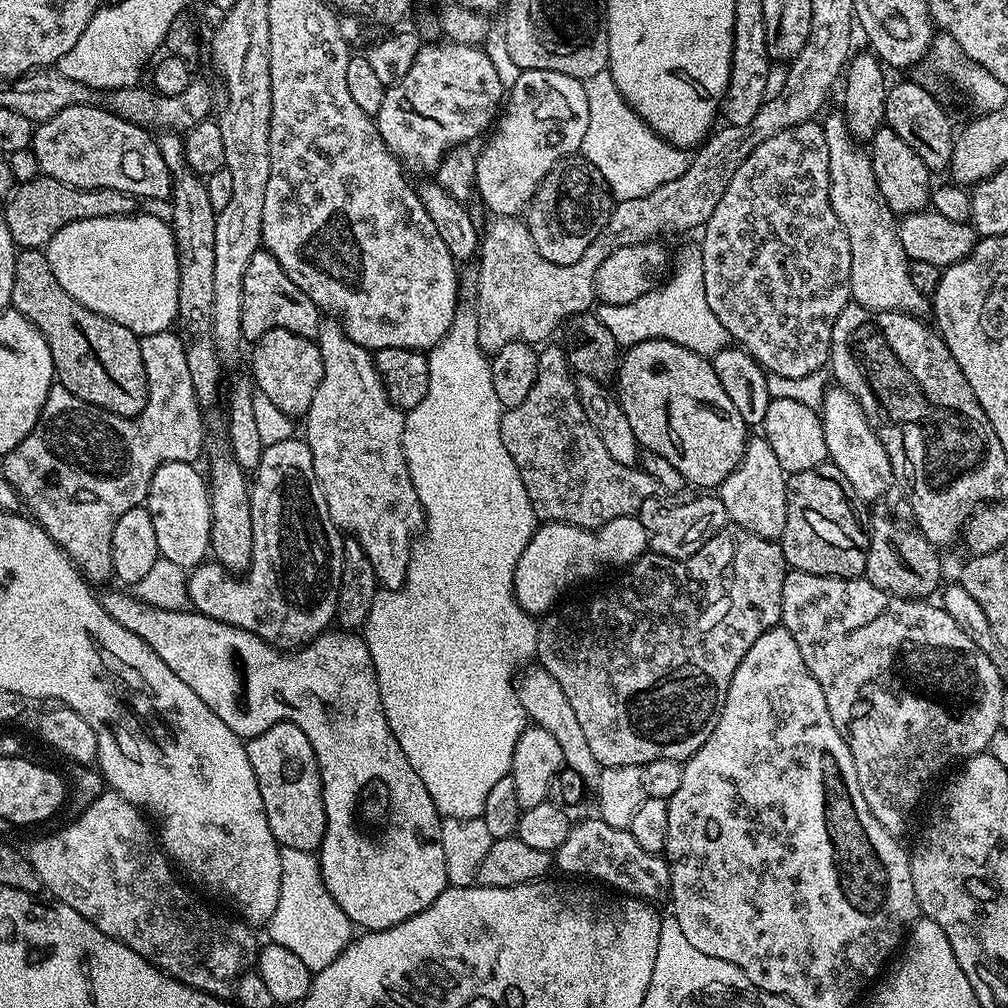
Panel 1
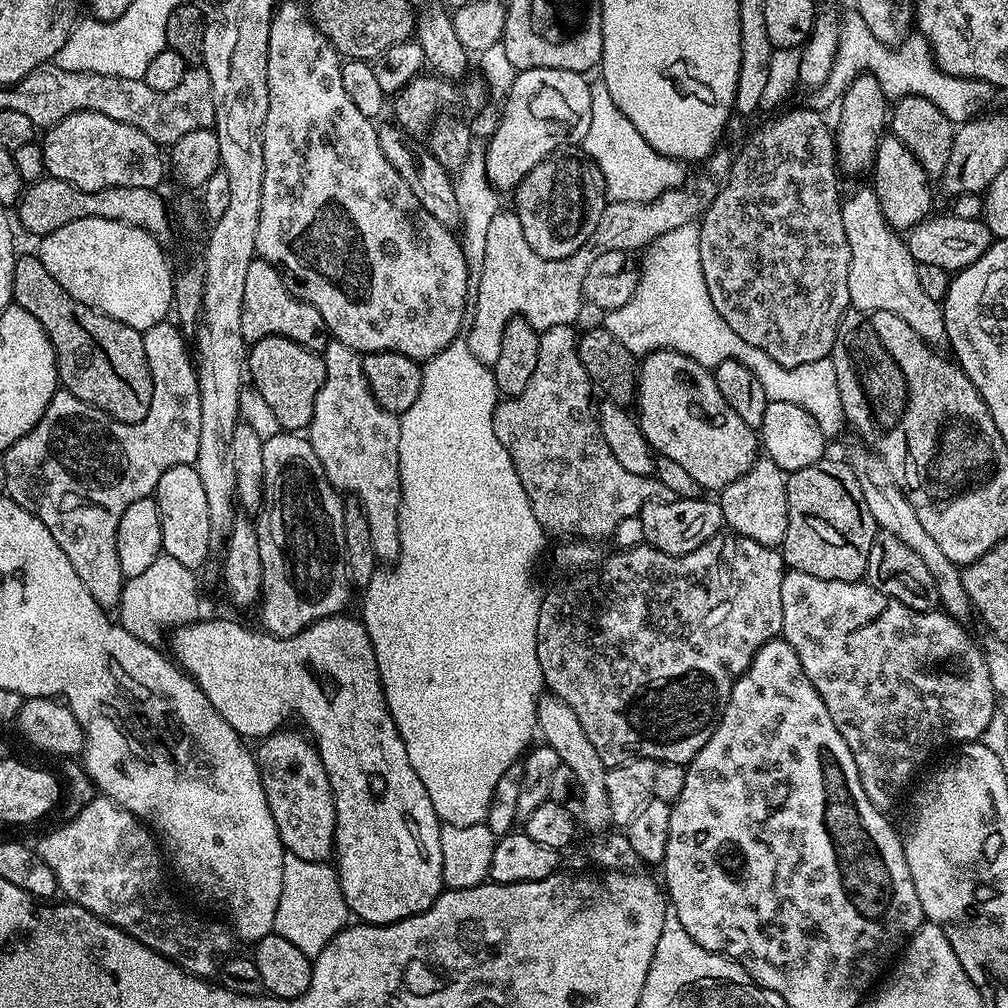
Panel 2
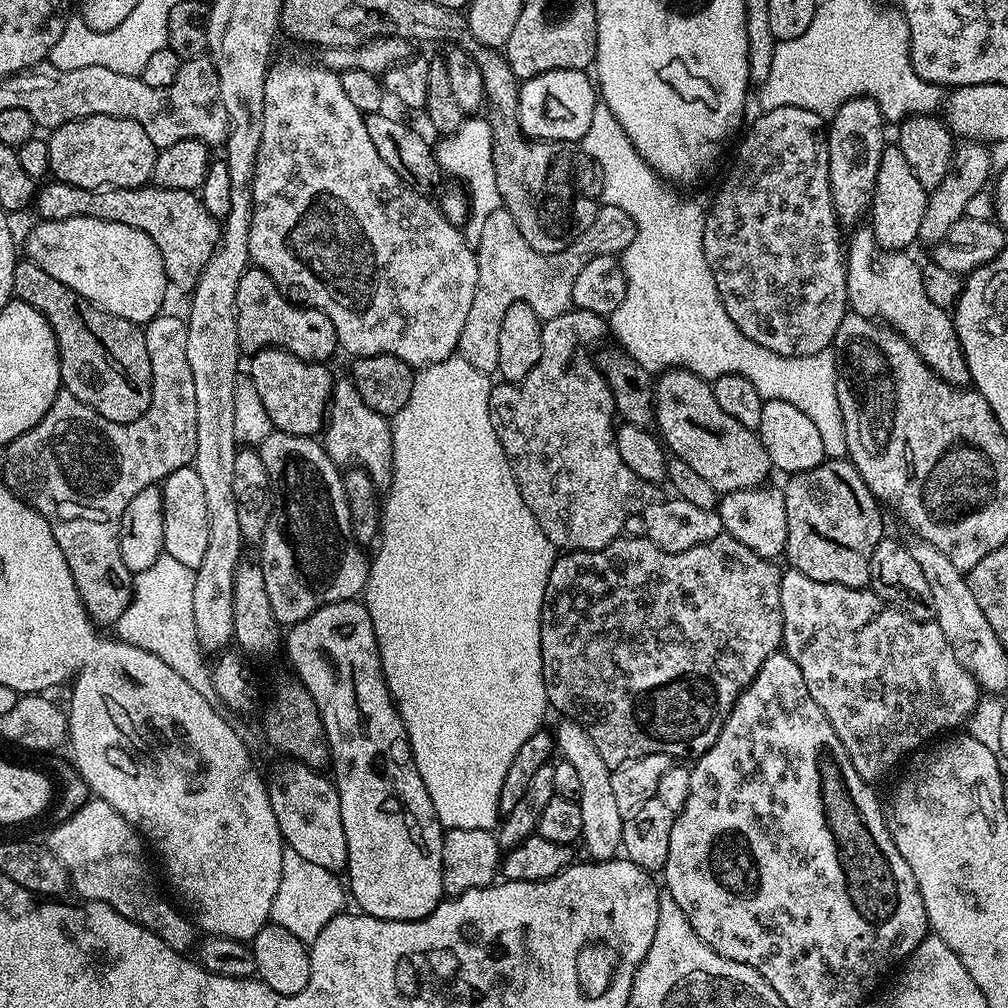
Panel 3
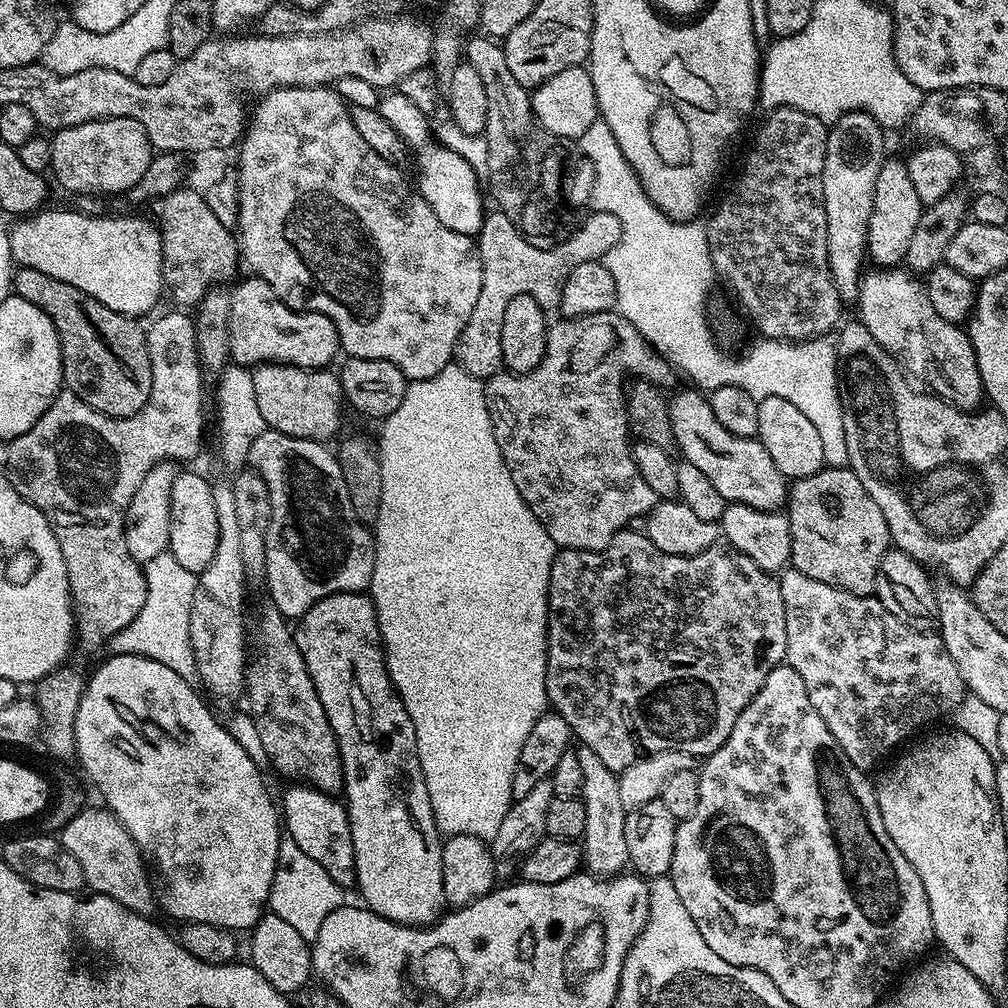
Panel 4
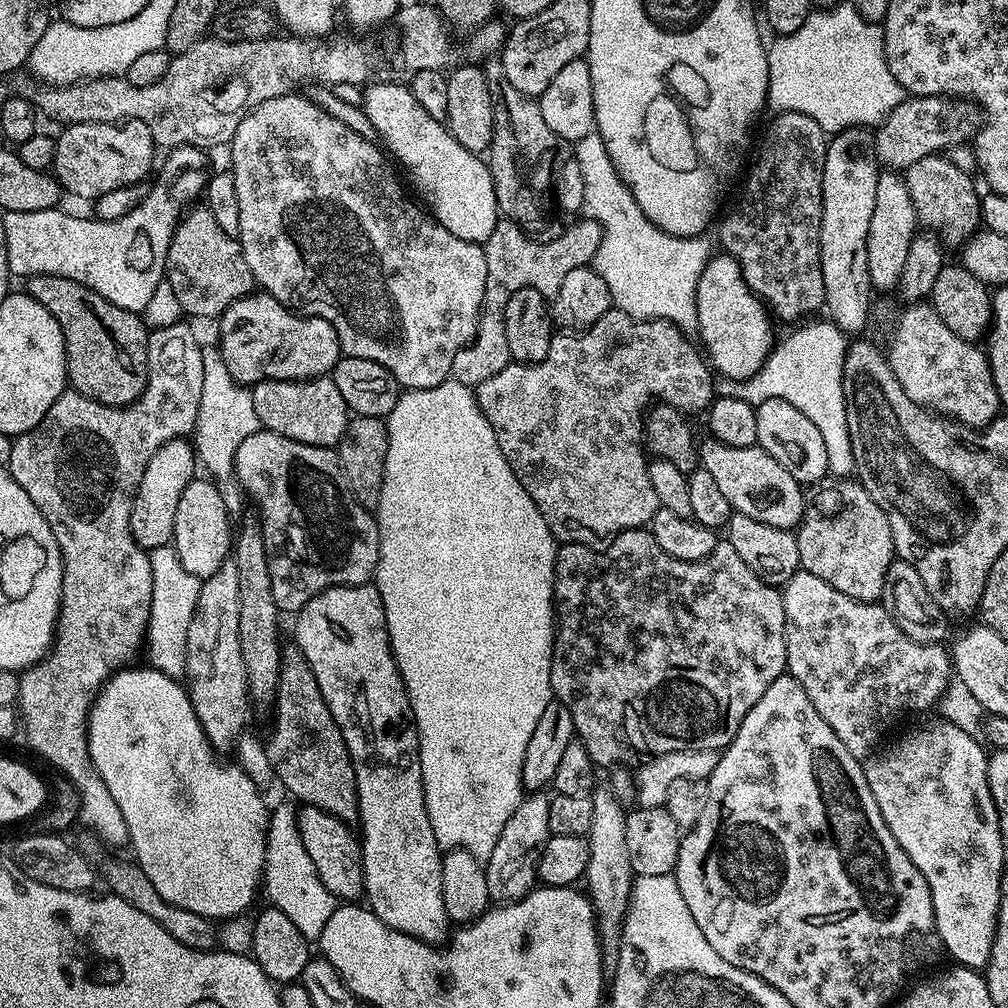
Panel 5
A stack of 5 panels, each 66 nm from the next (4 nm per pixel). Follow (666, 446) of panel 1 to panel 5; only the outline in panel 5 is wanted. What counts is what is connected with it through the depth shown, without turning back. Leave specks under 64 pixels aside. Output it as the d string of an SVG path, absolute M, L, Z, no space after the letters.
M701 439L698 444L698 460L722 490L726 502L730 502L733 512L746 514L746 518L755 518L766 522L768 526L795 529L804 517L805 489L766 450L751 444L750 446L726 446L720 440Z

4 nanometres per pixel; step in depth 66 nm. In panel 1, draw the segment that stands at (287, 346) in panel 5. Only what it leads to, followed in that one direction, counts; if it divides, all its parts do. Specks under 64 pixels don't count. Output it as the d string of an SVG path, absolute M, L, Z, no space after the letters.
M261 250L254 254L254 258L250 258L250 266L246 266L246 278L242 278L242 334L245 341L254 342L275 328L290 330L307 340L316 340L320 335L321 319L320 307L301 288L294 286L294 282L290 282L290 274L282 270L274 254Z

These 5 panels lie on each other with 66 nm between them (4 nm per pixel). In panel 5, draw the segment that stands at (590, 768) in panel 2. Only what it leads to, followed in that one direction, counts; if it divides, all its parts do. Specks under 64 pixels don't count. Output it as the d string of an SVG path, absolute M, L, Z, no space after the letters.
M597 787L591 793L594 814L590 818L590 830L586 837L590 846L584 884L586 894L596 915L596 928L600 938L605 973L615 973L620 957L620 942L623 936L623 916L628 909L628 898L632 891L634 873L630 866L630 850L626 850L626 808L622 800L607 787Z

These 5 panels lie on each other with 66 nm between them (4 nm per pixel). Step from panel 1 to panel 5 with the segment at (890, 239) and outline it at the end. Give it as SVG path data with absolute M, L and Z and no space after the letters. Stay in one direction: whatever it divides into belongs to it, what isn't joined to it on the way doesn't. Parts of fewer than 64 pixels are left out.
M912 302L905 308L908 309L901 314L900 321L892 332L892 345L886 348L886 355L889 366L894 370L894 378L898 378L902 390L906 390L906 398L937 416L957 420L967 428L981 429L1001 415L1002 405L985 349L971 340L958 338L958 334L954 334L954 330L950 330L950 326L946 326L942 318L938 318L931 303Z

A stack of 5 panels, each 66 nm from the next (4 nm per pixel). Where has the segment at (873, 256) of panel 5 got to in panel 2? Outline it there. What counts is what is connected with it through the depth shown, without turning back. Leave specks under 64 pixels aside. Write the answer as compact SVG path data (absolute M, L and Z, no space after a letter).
M891 134L881 136L876 160L870 169L871 176L870 187L878 194L878 206L882 206L886 222L897 232L907 233L908 229L918 226L933 215L932 188L928 185L931 184L930 178L926 170L922 170L918 158L914 158L914 154L902 146L898 137Z

